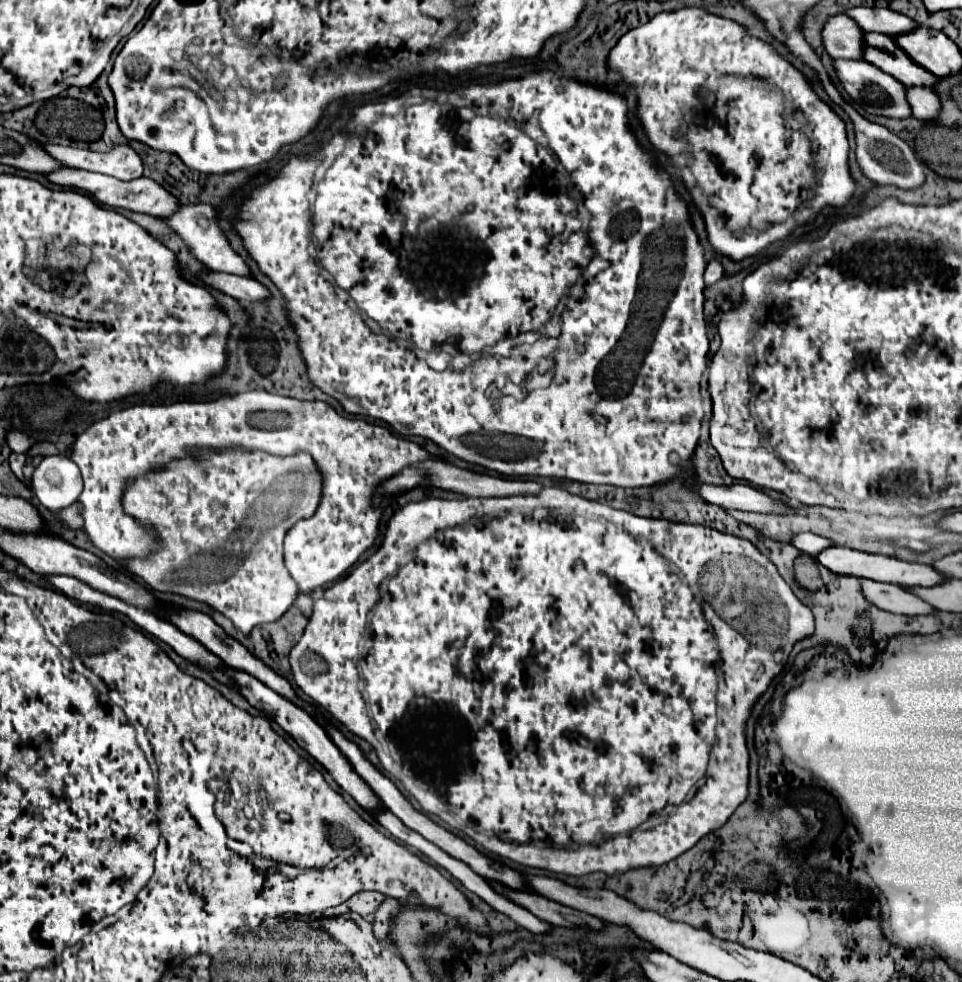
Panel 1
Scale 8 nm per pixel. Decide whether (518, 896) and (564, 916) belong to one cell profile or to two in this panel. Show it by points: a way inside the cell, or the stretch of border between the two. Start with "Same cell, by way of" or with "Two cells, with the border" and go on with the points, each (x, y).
Same cell, by way of (541, 912)

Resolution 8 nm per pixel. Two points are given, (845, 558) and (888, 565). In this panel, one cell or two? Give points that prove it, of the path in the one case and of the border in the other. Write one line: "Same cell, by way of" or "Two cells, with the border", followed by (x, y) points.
Same cell, by way of (867, 562)

